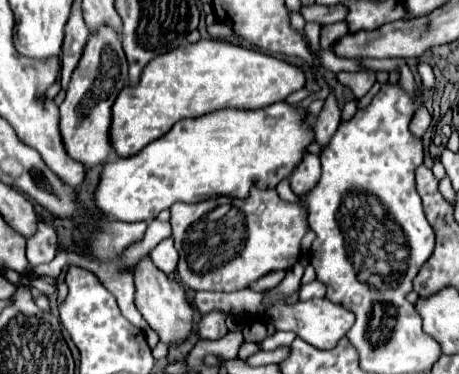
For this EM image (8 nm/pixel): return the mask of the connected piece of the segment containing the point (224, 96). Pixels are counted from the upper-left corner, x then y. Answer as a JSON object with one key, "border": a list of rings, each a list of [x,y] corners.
{"border":[[[199,40],[153,58],[135,86],[125,86],[111,108],[109,142],[121,158],[143,150],[183,118],[199,118],[215,110],[257,110],[281,102],[305,86],[301,68],[269,54],[241,48],[223,40]]]}

